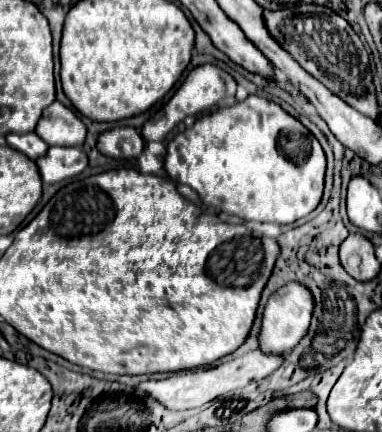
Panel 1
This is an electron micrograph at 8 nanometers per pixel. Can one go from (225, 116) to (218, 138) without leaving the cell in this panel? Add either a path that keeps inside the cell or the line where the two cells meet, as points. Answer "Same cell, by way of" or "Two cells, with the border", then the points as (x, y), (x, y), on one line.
Same cell, by way of (224, 127)

